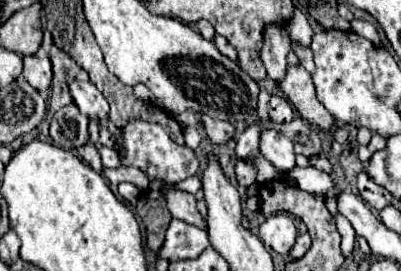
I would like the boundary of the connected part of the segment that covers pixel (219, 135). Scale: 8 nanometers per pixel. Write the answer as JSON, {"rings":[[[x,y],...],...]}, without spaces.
{"rings":[[[203,114],[203,116],[201,116],[201,124],[203,124],[203,128],[205,128],[207,138],[209,138],[211,142],[215,142],[215,144],[225,144],[227,140],[231,140],[231,138],[233,138],[235,128],[233,128],[233,124],[231,124],[231,122],[215,120],[215,118],[211,118],[211,116]]]}

